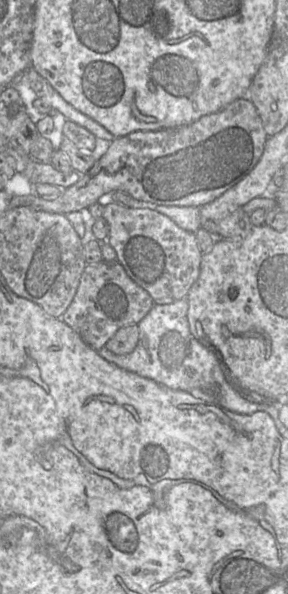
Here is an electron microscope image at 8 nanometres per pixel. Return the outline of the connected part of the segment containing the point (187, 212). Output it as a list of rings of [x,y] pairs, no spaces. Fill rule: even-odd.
[[[132,198],[127,204],[131,208],[156,210],[172,219],[182,229],[195,233],[200,228],[200,208],[196,206],[162,205]]]

